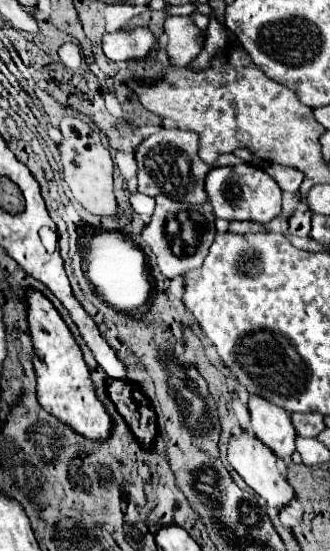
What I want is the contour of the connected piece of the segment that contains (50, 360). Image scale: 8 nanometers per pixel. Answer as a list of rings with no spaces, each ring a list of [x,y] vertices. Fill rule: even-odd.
[[[27,289],[25,301],[29,335],[35,349],[33,367],[37,375],[37,399],[41,407],[89,439],[107,439],[113,429],[111,417],[95,395],[89,369],[83,361],[83,353],[75,343],[69,327],[65,325],[53,303],[37,289]]]

